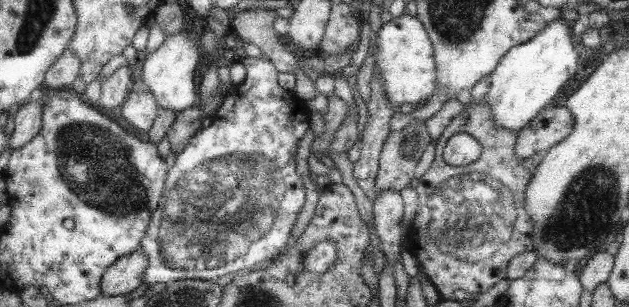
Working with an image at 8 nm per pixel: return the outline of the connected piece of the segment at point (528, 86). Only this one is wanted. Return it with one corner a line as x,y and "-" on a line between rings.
563,19
547,22
535,38
513,47
492,72
491,85
484,98
493,110
497,127
513,133
521,131
544,110
559,94
561,86
575,74
577,52
571,44
569,28

